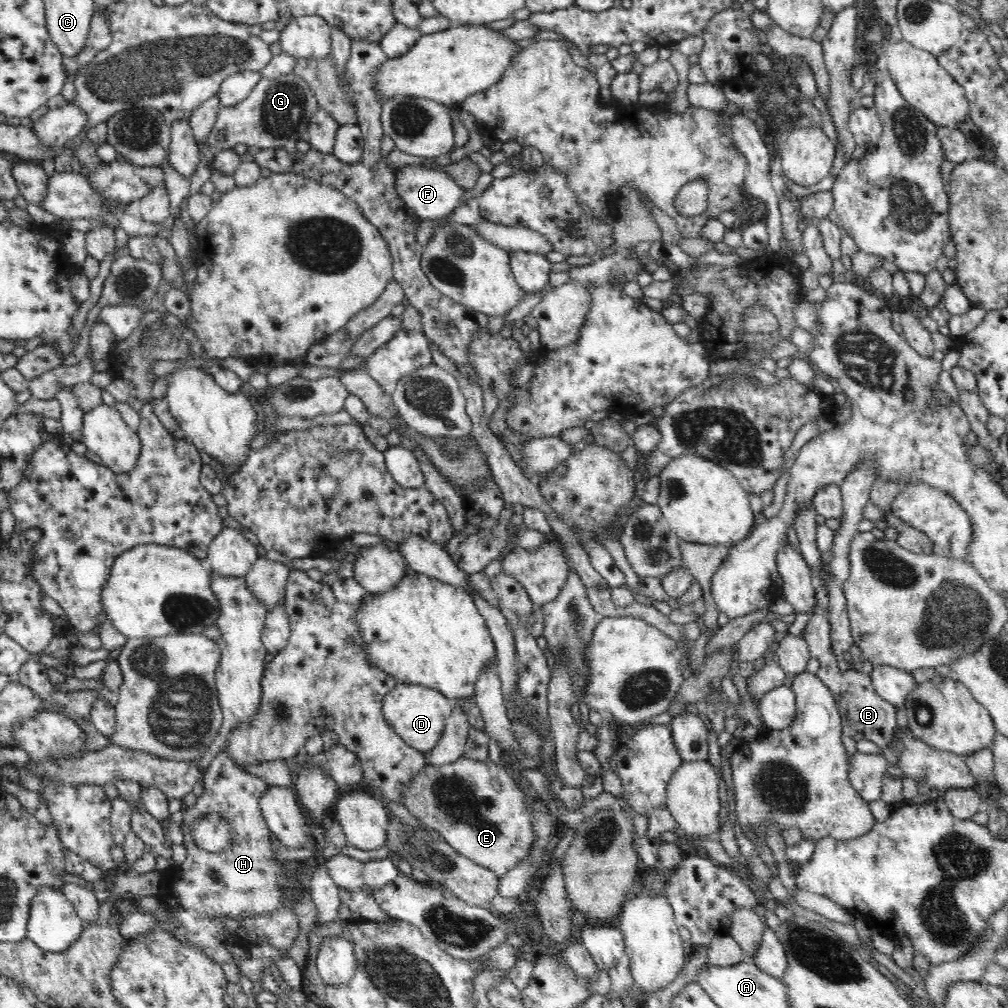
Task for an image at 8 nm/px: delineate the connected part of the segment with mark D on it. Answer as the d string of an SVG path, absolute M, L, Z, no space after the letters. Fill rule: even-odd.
M398 681L382 701L382 713L388 727L410 747L426 753L442 736L445 721L450 718L453 706L437 690L417 682Z

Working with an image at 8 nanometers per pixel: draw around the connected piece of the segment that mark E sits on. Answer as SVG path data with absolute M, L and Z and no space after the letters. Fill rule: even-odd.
M464 754L456 760L456 762L451 762L441 766L437 770L425 769L418 776L417 781L414 785L409 786L409 797L405 800L407 802L407 808L412 815L415 815L421 823L426 824L426 826L431 827L433 830L437 831L442 837L445 838L446 842L455 849L461 855L467 856L470 860L476 862L478 865L488 868L492 871L496 871L501 876L504 876L506 872L512 871L524 858L524 856L531 854L533 848L537 845L537 842L541 840L541 835L537 833L537 823L536 816L537 810L535 810L534 799L530 797L523 787L516 781L510 772L506 770L506 767L496 764L494 760L487 758L486 760L474 760L474 758L466 758ZM496 776L501 783L501 790L495 790L492 787L492 777Z

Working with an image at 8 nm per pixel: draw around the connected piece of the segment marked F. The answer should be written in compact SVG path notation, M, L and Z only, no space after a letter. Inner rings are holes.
M427 165L405 166L397 175L397 180L397 191L401 195L401 200L405 202L405 210L413 211L420 221L444 218L454 212L468 190L445 173L438 172Z

